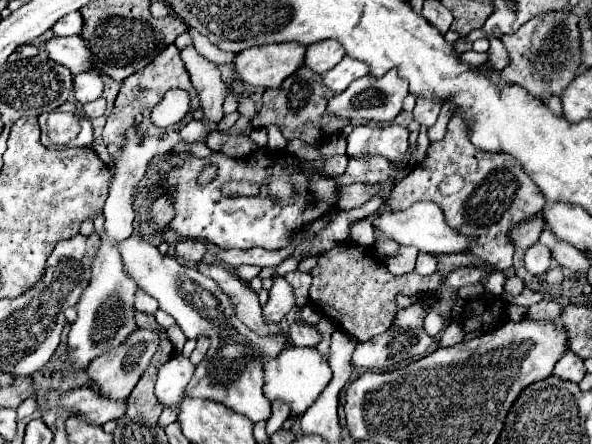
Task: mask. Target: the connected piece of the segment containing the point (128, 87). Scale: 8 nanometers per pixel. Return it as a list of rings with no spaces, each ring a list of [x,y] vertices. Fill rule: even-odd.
[[[169,44],[167,50],[163,50],[151,64],[147,64],[147,68],[143,68],[143,72],[137,72],[137,74],[133,74],[131,78],[125,78],[125,80],[123,80],[123,86],[121,86],[121,90],[119,90],[119,94],[117,94],[117,100],[115,100],[115,108],[113,108],[113,112],[111,112],[111,116],[107,118],[107,124],[105,124],[105,128],[103,128],[103,142],[105,142],[105,144],[115,144],[115,146],[119,146],[119,144],[121,144],[121,134],[123,134],[123,132],[127,130],[127,126],[131,126],[131,124],[135,124],[135,126],[139,128],[139,132],[145,134],[145,136],[161,134],[161,128],[157,128],[157,126],[147,118],[147,112],[163,98],[165,90],[169,90],[169,88],[173,88],[173,86],[181,86],[181,88],[189,90],[191,96],[193,96],[193,106],[191,106],[191,108],[193,108],[193,110],[199,108],[197,98],[195,98],[195,90],[193,90],[191,80],[189,80],[189,74],[187,74],[187,70],[185,70],[185,66],[183,66],[183,62],[181,62],[181,58],[179,58],[179,50],[177,50],[175,44]]]

